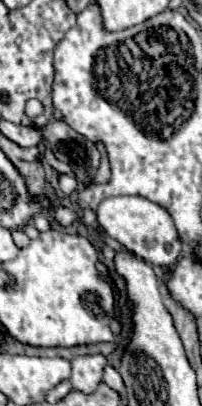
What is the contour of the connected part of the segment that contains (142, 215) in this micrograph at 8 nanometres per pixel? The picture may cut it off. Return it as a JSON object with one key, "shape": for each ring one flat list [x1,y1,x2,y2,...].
{"shape":[[109,197,101,201,97,209,97,221,109,237,117,239,123,247,127,247,149,265,171,267,181,253,181,239,171,215,167,209,145,197]]}

